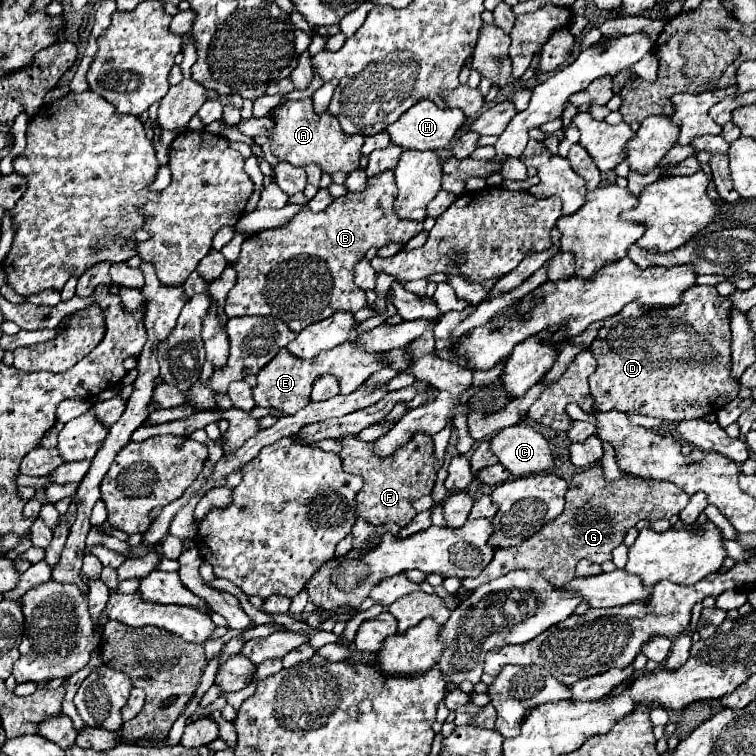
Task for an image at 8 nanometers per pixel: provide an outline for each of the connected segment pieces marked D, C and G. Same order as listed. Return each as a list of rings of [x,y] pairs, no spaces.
[[[694,285],[690,287],[684,295],[682,295],[682,303],[670,309],[642,309],[634,303],[626,305],[618,315],[610,317],[604,321],[604,327],[598,331],[598,337],[592,341],[590,351],[594,353],[594,359],[598,361],[596,371],[590,375],[590,393],[596,399],[596,409],[600,411],[624,411],[624,413],[640,413],[640,415],[648,415],[648,417],[660,417],[660,419],[668,419],[668,421],[686,421],[686,419],[696,419],[696,417],[704,417],[710,413],[716,413],[718,409],[722,409],[725,405],[738,397],[740,384],[730,377],[730,313],[732,309],[732,301],[728,297],[718,295],[716,287],[706,287],[706,285]]]
[[[526,425],[500,429],[490,437],[490,449],[514,477],[542,473],[554,465],[548,441]]]
[[[594,465],[574,475],[566,491],[562,515],[558,515],[554,521],[548,521],[544,529],[534,533],[534,537],[528,537],[528,541],[524,541],[520,547],[496,549],[494,559],[486,567],[486,583],[514,569],[536,569],[546,577],[546,581],[558,587],[566,585],[576,577],[574,567],[580,559],[588,559],[598,565],[612,561],[612,549],[624,541],[628,529],[642,519],[670,519],[686,507],[688,499],[690,497],[678,485],[668,481],[644,481],[632,475],[606,481],[602,465]]]

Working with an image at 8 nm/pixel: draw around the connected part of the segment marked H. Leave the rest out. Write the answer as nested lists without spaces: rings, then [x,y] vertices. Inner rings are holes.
[[[418,101],[418,105],[402,113],[402,117],[396,123],[388,125],[384,131],[390,135],[390,141],[402,149],[418,149],[418,151],[444,149],[448,147],[448,143],[452,141],[452,137],[456,135],[456,131],[462,127],[464,121],[466,117],[460,109],[440,109],[430,101]]]

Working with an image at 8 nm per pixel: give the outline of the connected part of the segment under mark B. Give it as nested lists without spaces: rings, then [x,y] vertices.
[[[386,171],[372,179],[368,179],[368,187],[362,193],[348,193],[340,199],[334,199],[330,207],[320,213],[312,213],[308,205],[300,209],[300,213],[274,229],[260,231],[250,235],[242,243],[242,251],[234,269],[238,273],[236,285],[230,289],[226,297],[224,311],[228,317],[236,315],[272,315],[282,319],[294,333],[300,333],[306,325],[314,321],[328,319],[336,311],[358,311],[366,305],[364,291],[356,287],[352,269],[366,255],[370,247],[384,247],[388,243],[406,243],[414,235],[424,229],[424,223],[406,221],[394,213],[394,197],[398,195],[398,187],[394,187],[394,173]]]

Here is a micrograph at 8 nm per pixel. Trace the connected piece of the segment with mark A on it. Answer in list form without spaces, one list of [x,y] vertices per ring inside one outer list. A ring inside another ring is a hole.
[[[312,99],[304,101],[288,101],[282,107],[272,111],[274,115],[274,133],[270,135],[272,153],[282,161],[292,165],[308,165],[316,163],[324,169],[324,173],[334,175],[336,171],[352,173],[360,163],[360,147],[364,145],[364,135],[346,135],[338,123],[338,117],[326,113],[314,113]]]

